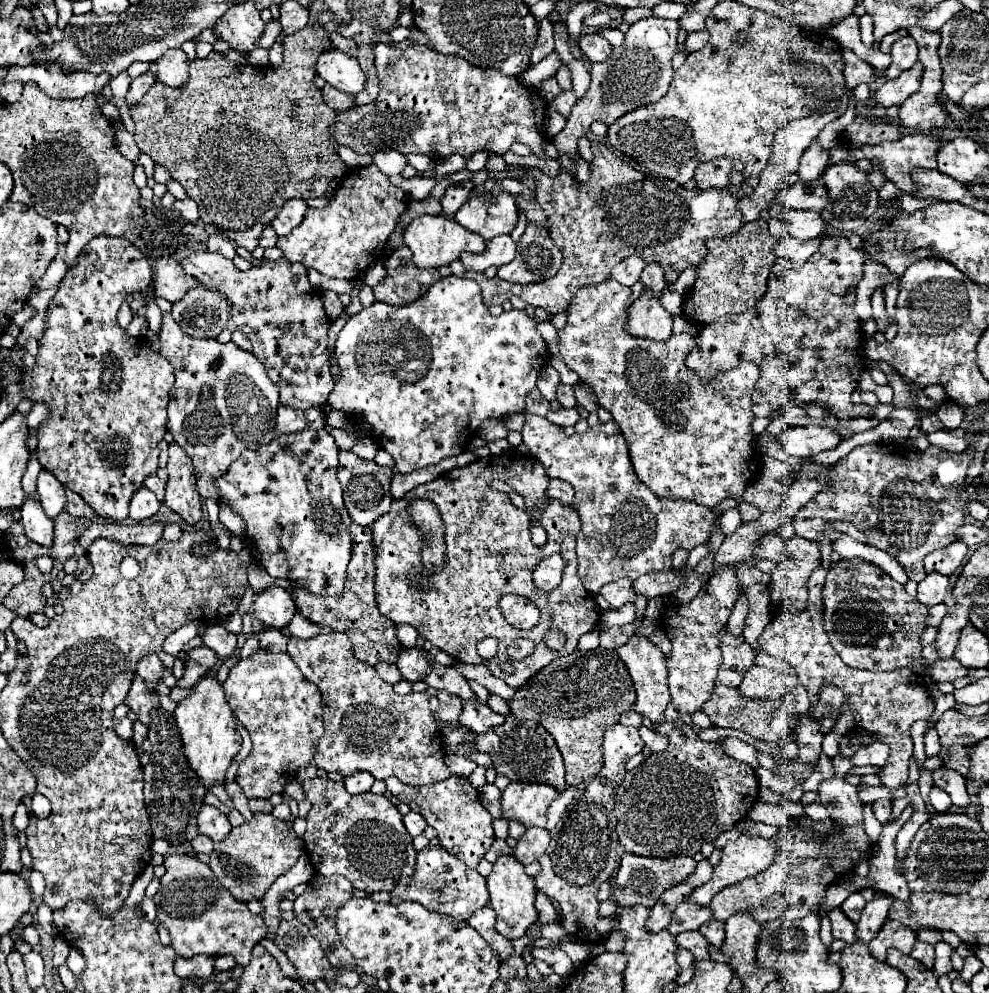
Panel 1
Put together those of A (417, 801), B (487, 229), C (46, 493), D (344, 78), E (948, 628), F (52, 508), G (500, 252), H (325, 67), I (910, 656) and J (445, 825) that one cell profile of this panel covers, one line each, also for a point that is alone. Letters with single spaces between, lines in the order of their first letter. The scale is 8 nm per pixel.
A J
B
C F
D H
E
G
I

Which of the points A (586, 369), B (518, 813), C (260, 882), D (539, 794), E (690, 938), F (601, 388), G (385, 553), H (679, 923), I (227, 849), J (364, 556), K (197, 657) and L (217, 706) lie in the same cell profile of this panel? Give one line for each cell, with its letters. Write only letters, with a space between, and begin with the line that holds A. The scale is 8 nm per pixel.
A F
B D
C I
E
G
H
J
K
L

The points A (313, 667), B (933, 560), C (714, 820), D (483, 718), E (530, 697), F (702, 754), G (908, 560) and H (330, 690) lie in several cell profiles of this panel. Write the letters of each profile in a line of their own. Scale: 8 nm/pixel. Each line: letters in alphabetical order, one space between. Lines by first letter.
A H
B
C F
D
E
G

